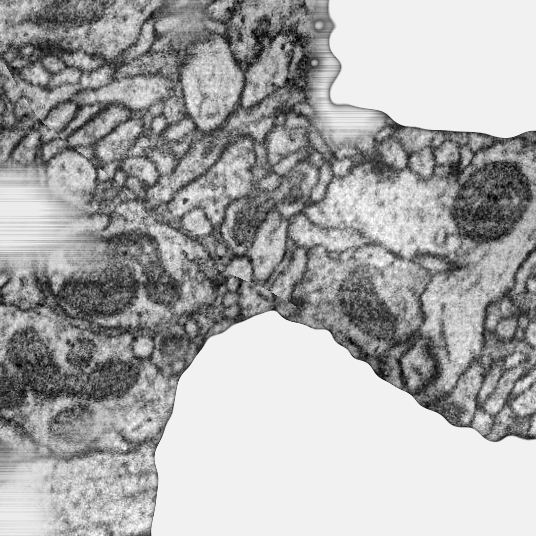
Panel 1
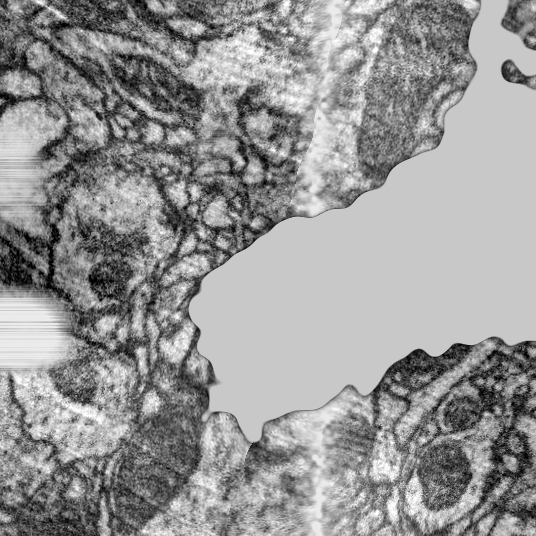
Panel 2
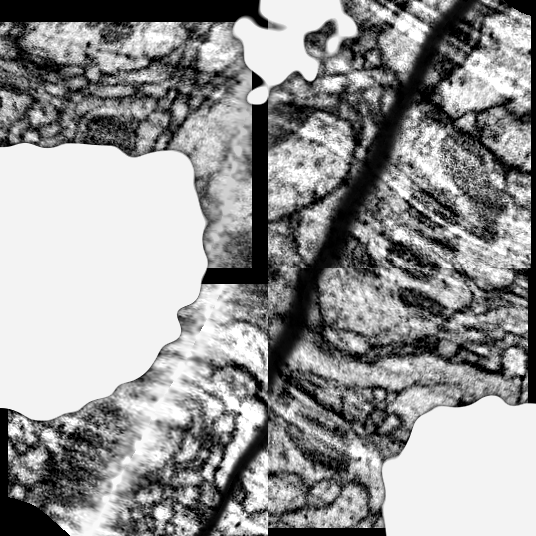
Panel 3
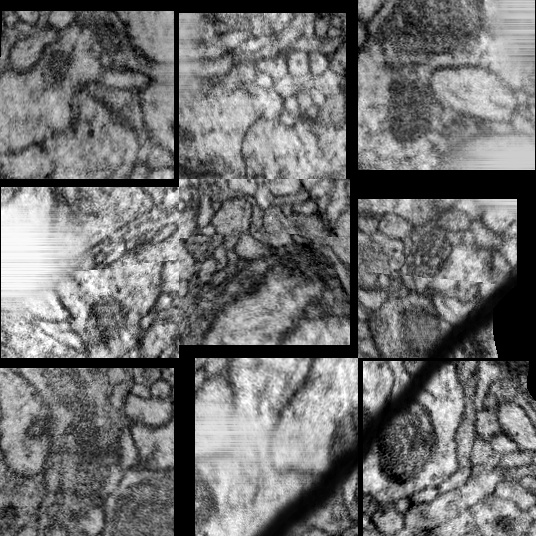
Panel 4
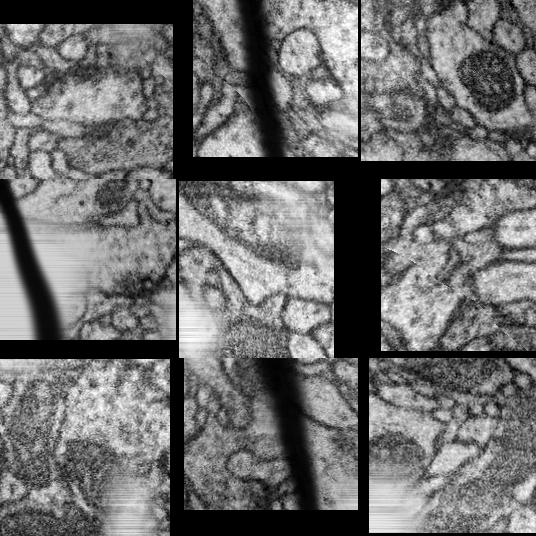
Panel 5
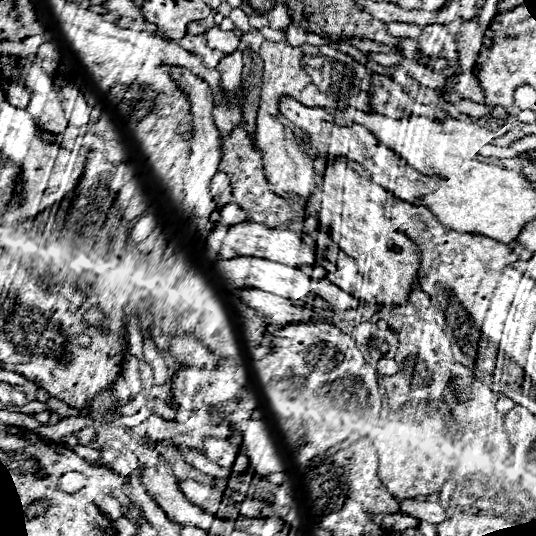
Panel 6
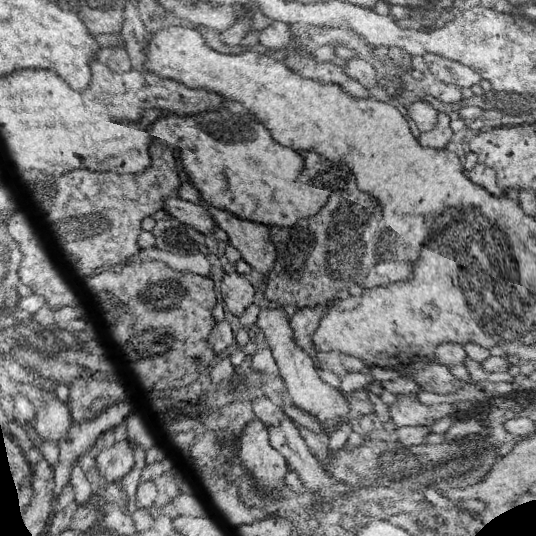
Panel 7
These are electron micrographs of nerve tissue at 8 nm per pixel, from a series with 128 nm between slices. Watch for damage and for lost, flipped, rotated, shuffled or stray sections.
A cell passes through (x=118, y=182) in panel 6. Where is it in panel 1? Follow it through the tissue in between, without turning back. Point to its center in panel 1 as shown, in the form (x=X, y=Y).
(x=391, y=152)

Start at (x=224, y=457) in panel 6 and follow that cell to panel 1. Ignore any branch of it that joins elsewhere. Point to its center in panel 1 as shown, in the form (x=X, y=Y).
(x=142, y=168)

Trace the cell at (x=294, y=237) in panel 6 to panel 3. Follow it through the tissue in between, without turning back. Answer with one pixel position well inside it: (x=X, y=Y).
(x=311, y=226)

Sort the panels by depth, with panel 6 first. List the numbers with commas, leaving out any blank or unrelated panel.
6, 1, 7, 3, 2, 4, 5

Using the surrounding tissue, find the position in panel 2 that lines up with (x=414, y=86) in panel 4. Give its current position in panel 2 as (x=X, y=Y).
(x=395, y=108)

